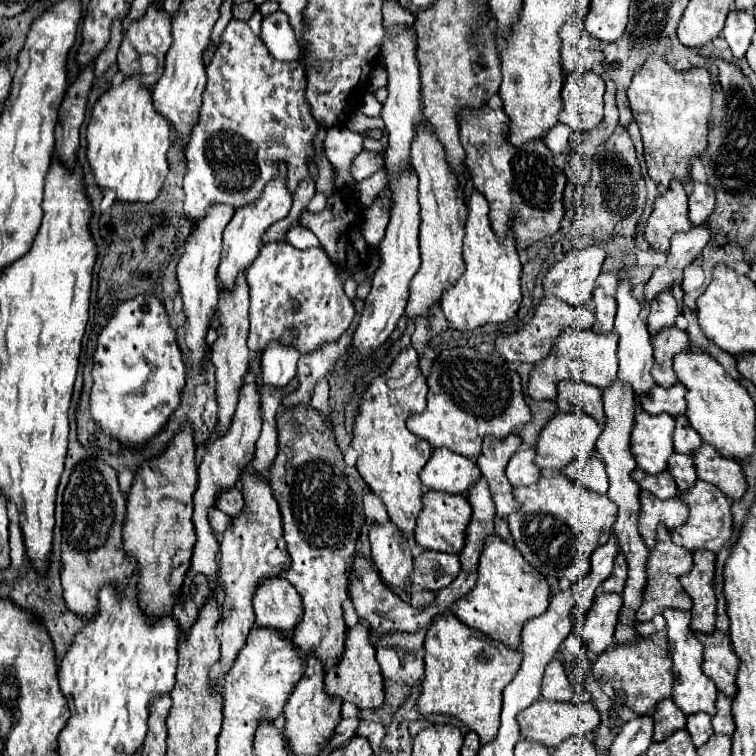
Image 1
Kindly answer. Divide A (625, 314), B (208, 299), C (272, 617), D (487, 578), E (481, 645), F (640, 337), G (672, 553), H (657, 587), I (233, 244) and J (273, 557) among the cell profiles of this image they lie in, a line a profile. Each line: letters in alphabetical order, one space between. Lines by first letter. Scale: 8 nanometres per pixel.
A F
B
C
D
E
G H
I
J

